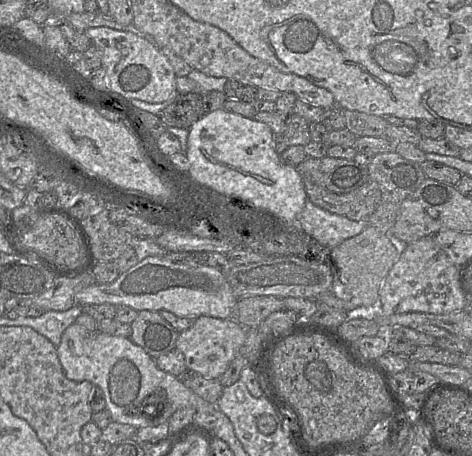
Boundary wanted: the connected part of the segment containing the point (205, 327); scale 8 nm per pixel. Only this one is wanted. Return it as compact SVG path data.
M200 316L192 325L179 332L175 348L185 358L186 367L206 379L219 379L227 370L239 348L247 337L247 329L239 324L233 317L220 319L211 316Z

